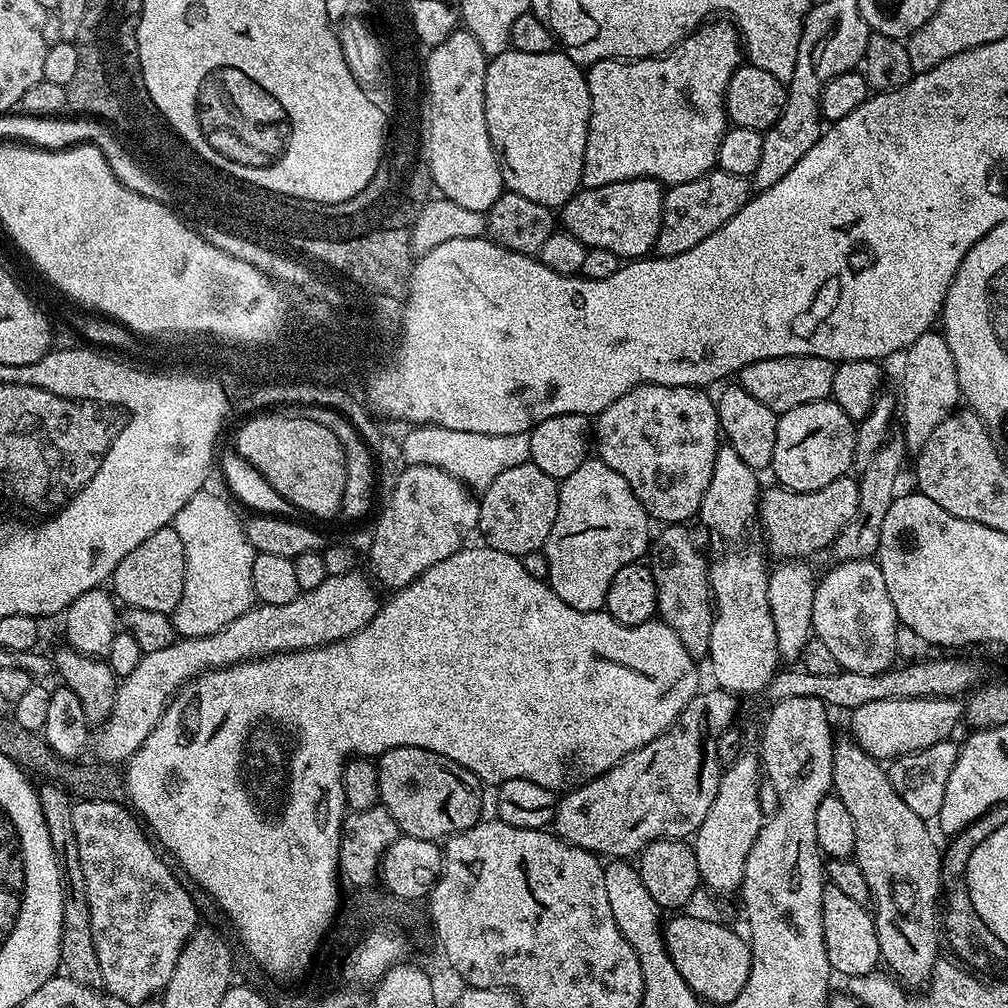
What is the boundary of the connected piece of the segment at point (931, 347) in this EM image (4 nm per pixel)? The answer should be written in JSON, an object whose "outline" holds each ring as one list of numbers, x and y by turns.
{"outline":[[930,330,905,351,904,370,902,372,902,390,904,392,904,429,902,435,905,447,921,451,927,438,948,416,957,409,960,402,957,367,944,336,936,330]]}

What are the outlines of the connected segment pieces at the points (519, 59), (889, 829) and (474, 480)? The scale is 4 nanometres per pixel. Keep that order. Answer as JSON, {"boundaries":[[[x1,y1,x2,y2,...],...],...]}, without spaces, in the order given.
{"boundaries":[[[509,50,491,57,484,75,484,109,486,130,490,130,490,142,500,160,507,191,551,210,559,209,581,191,580,175,588,145,588,119,592,109,588,77,581,65,575,64,560,50,546,54,522,54]],[[851,738,845,740,837,739,832,745,832,792,840,799,842,806,846,806,846,810,850,810,850,818,854,818,854,838,856,839,856,851,854,859,858,870,862,870,862,878,866,878,866,886,868,887,868,895,870,897,870,908,874,913,876,921,876,933,878,934,878,946,880,947,881,961,886,965,887,971,905,989,916,990,919,986,927,985,931,974,932,967,935,966,938,959,936,953,936,936,938,940,938,905,942,900,942,889,940,887,940,858,942,855,941,845,936,845,936,840,932,837,929,821,923,820,918,814,914,814,914,810,910,810,910,806,906,806,906,802,902,802,902,798,898,794,898,790,894,790,894,786,888,777,887,767,881,761,875,760,870,754,866,754,866,750,862,750,862,746]],[[440,424,412,426,400,440,405,465,421,464,434,466,454,478,458,478,469,489,483,490,510,466,529,463,529,433,522,434,470,434,466,430,450,430]]]}

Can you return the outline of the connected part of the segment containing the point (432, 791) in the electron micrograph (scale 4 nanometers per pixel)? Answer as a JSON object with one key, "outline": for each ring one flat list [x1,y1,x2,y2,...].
{"outline":[[391,748,378,757,378,790,380,804,394,818,397,829,403,835,427,840,443,841,456,832,466,830,470,826,480,823,480,788,482,781,466,766,446,758,442,754,434,754,425,748]]}

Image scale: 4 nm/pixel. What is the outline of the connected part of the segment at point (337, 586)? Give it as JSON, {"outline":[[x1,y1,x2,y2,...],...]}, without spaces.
{"outline":[[357,570,350,574,328,576,326,582,322,582,322,586,317,586,309,592,301,592,294,598,294,602,286,602,286,606,260,604,242,614,234,622,230,622,230,626,214,634,177,638,170,646,166,646,166,650,143,653,138,666,134,666,129,676,119,681,114,698,114,710,110,718,99,725,91,737,90,748,91,751,96,751,95,759,101,764,123,765,135,754,138,746,146,742,146,738,162,718,172,697,189,680,195,680,204,672,210,672,214,668,228,668,231,664,240,664,244,660,259,660,261,656,275,656,277,652,303,652,306,648,322,648,326,644,333,644,362,631,382,607,381,601,379,599,376,601,376,596,372,593,373,581,367,575,364,577,362,572]]}

